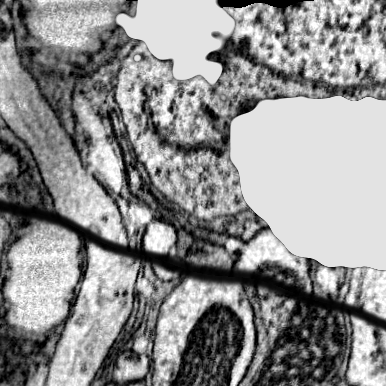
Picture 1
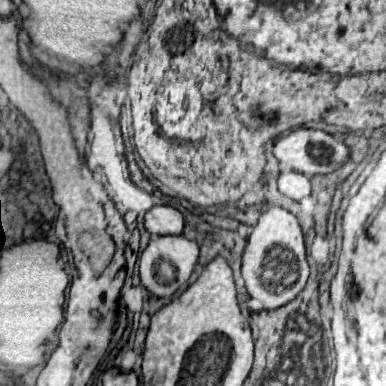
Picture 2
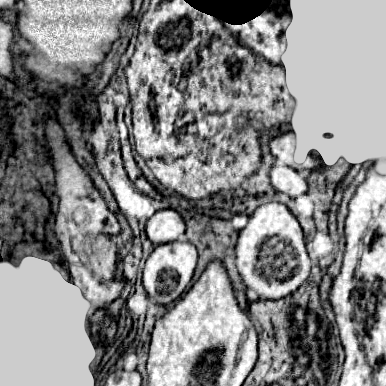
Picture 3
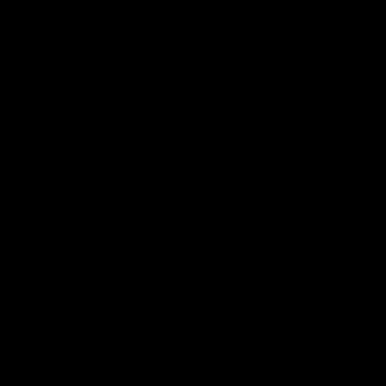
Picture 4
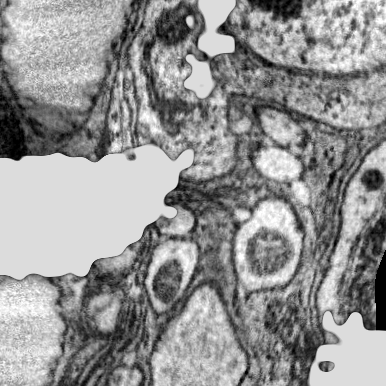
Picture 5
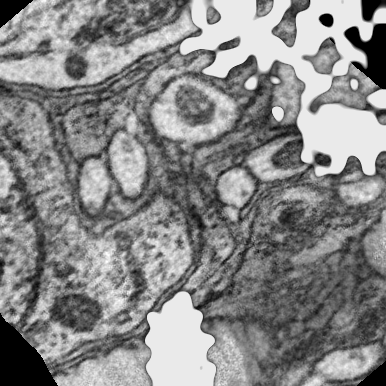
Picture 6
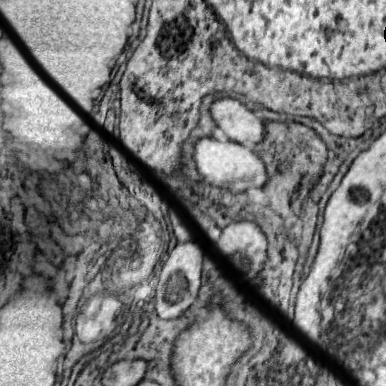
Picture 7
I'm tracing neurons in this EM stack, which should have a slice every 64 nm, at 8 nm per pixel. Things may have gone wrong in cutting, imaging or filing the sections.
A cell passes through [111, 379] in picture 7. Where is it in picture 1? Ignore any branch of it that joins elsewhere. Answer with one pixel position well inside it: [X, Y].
[129, 368]

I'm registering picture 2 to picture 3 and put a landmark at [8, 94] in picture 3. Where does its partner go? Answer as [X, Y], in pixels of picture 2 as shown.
[8, 97]

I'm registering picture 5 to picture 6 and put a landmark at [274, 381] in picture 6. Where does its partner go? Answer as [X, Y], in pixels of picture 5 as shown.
[5, 131]

